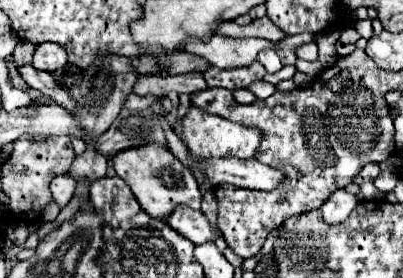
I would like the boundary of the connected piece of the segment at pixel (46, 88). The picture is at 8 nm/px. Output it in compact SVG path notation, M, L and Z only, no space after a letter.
M21 65L21 67L19 67L19 73L21 73L23 81L25 81L29 87L39 89L43 95L55 99L57 105L65 107L67 111L73 111L75 99L71 99L71 97L53 81L53 77L51 77L47 71L39 71L39 69L35 69L33 65Z

